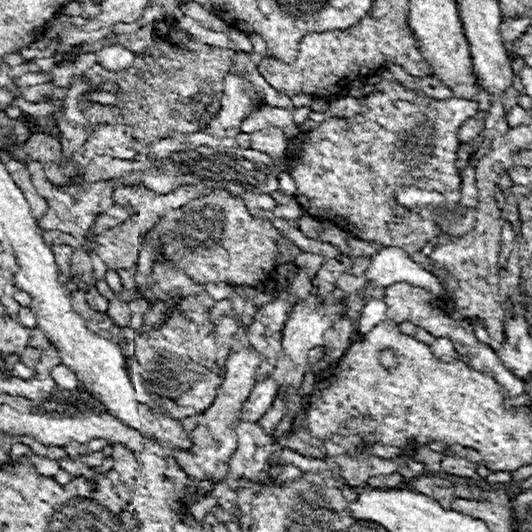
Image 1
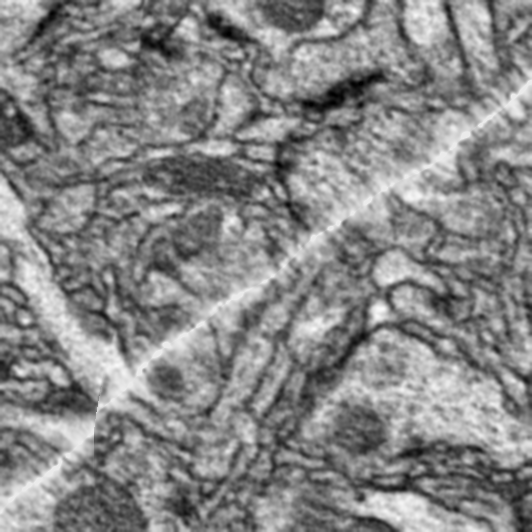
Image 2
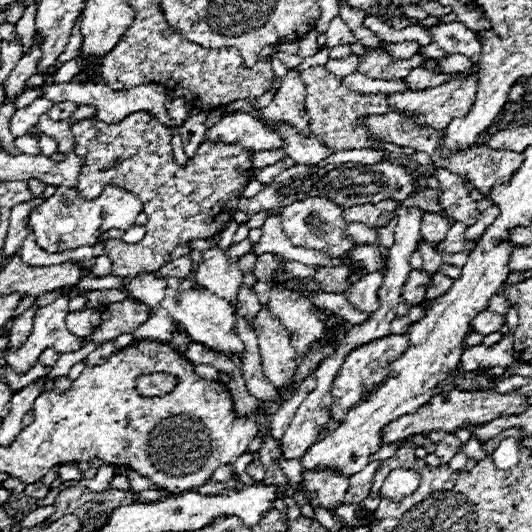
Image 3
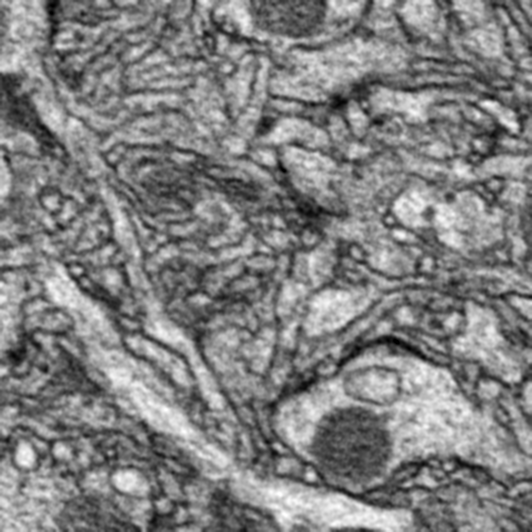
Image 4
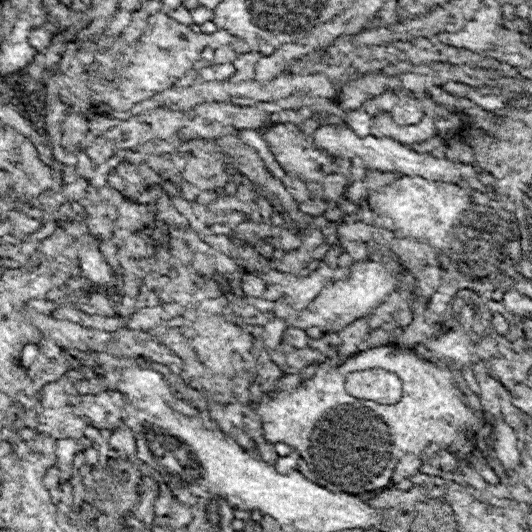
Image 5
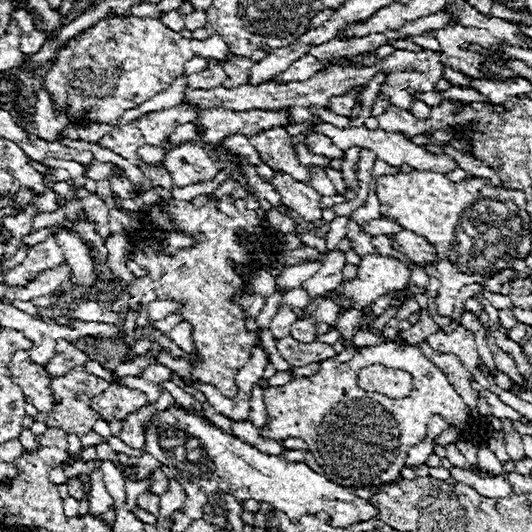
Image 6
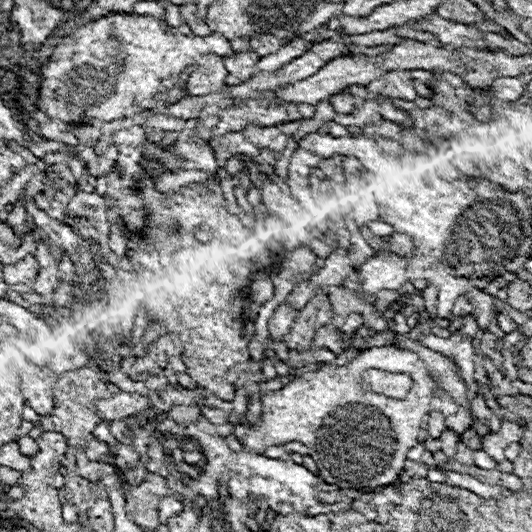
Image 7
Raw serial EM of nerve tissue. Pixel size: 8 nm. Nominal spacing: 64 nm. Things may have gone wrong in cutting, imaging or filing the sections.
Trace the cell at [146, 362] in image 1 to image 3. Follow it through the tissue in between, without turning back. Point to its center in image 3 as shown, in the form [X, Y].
[366, 367]

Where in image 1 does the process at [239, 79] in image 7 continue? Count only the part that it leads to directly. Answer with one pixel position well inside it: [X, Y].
[237, 103]

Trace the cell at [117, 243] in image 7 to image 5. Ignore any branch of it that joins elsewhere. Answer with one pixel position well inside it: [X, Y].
[134, 271]

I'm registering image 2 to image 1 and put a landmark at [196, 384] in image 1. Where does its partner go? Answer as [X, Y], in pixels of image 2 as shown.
[200, 383]

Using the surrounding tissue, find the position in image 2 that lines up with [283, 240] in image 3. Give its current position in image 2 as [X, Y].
[243, 235]

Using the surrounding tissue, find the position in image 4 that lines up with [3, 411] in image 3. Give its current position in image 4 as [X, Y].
[528, 411]

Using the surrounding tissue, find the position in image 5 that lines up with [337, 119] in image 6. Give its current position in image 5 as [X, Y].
[346, 113]

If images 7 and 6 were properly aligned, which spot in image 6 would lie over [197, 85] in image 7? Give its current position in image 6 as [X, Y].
[195, 88]

